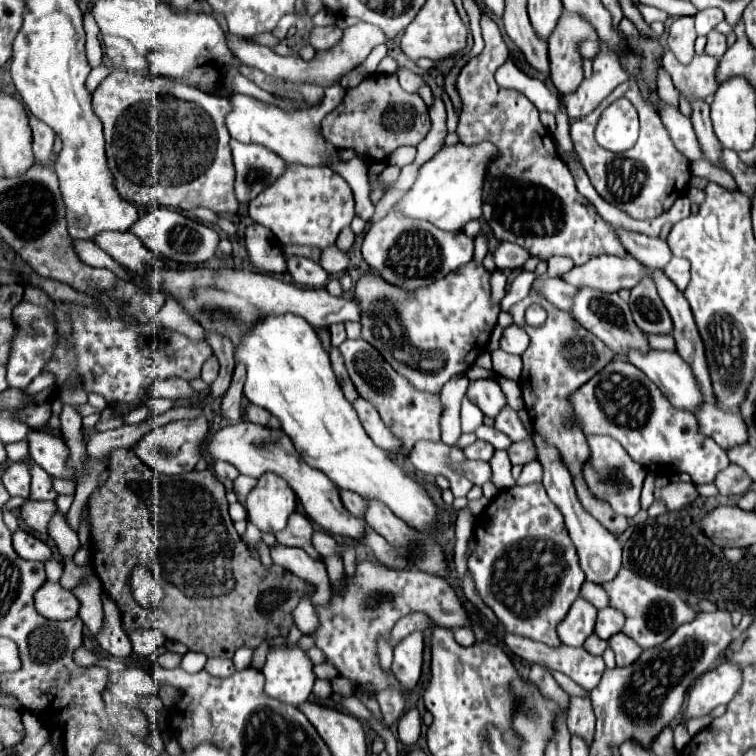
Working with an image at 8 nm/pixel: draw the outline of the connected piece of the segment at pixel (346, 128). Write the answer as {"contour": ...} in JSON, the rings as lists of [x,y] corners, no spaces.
{"contour":[[[374,73],[366,77],[358,87],[346,89],[344,101],[322,119],[322,133],[332,145],[340,149],[352,147],[358,151],[358,155],[366,155],[370,161],[374,159],[384,161],[400,145],[418,145],[426,137],[428,131],[430,131],[430,117],[428,117],[426,103],[422,101],[418,93],[406,93],[398,83],[398,75],[376,75]]]}

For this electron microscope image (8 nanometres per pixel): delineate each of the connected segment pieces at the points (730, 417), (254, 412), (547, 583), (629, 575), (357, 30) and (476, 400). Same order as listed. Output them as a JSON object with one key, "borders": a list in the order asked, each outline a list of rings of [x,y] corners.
{"borders":[[[[702,403],[696,419],[700,423],[700,431],[712,437],[726,451],[728,447],[748,443],[748,429],[744,427],[744,419],[740,419],[740,413],[724,411],[710,403]]],[[[248,405],[246,407],[246,419],[250,419],[252,423],[260,423],[260,425],[268,425],[268,427],[276,427],[276,417],[268,411],[264,411],[262,407],[256,405]]],[[[540,483],[514,485],[510,489],[502,489],[476,521],[480,521],[474,525],[474,539],[478,541],[478,547],[468,561],[468,567],[474,575],[478,595],[494,611],[496,619],[508,633],[542,641],[548,647],[560,647],[562,643],[556,627],[568,613],[572,601],[580,593],[582,583],[586,581],[560,509],[548,499]]],[[[620,569],[616,579],[604,583],[602,587],[610,595],[610,605],[624,611],[624,615],[626,615],[626,625],[622,631],[628,637],[632,637],[642,649],[650,649],[650,647],[664,643],[664,639],[668,639],[668,635],[672,635],[672,631],[676,631],[676,627],[680,627],[682,623],[688,623],[696,617],[694,609],[690,605],[686,605],[686,601],[680,599],[680,595],[676,591],[664,589],[648,579],[642,579],[628,569]]],[[[360,21],[360,23],[344,29],[342,31],[342,39],[334,47],[324,49],[324,51],[316,51],[316,55],[314,55],[312,61],[304,61],[298,55],[290,55],[290,57],[276,55],[274,51],[270,51],[264,45],[258,45],[258,43],[252,43],[252,41],[246,41],[242,37],[236,37],[236,35],[228,33],[228,45],[230,45],[232,53],[236,55],[236,59],[240,59],[244,65],[256,67],[256,69],[260,69],[260,71],[264,71],[264,73],[268,73],[272,77],[288,79],[288,81],[294,81],[294,83],[312,83],[312,85],[320,85],[320,87],[338,85],[340,79],[348,71],[352,71],[356,65],[360,65],[370,55],[370,51],[376,45],[380,45],[380,43],[386,43],[386,37],[380,31],[380,27]]],[[[476,379],[470,381],[466,397],[486,415],[496,417],[498,411],[506,405],[506,397],[500,391],[500,385],[492,379]]]]}

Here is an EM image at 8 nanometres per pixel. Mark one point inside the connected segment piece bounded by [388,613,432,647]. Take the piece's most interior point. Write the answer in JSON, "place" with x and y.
{"place":[413,621]}

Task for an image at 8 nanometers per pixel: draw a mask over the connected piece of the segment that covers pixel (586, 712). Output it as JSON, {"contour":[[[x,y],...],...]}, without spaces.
{"contour":[[[572,697],[570,699],[570,711],[568,711],[568,729],[572,735],[580,735],[592,743],[594,737],[594,711],[588,697]]]}

